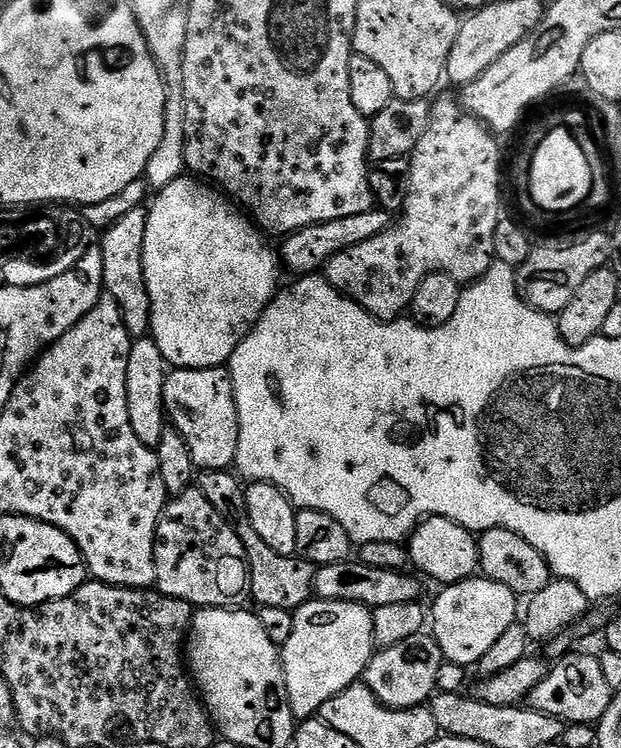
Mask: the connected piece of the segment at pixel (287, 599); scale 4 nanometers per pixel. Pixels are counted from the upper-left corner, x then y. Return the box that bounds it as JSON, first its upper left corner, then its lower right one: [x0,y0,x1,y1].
[198,470,316,610]

